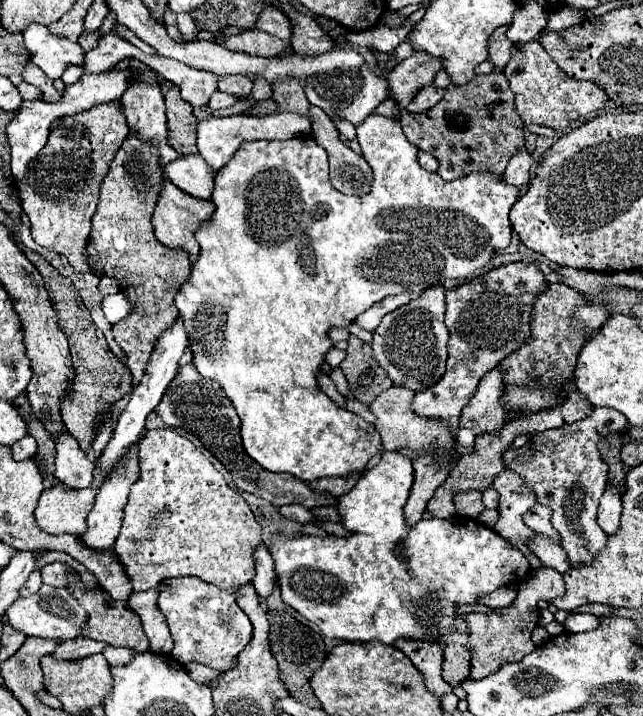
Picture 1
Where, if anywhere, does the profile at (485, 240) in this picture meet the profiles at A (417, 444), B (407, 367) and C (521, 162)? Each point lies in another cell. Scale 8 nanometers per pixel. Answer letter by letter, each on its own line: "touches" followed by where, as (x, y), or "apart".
A: touches (378, 433)
B: touches (427, 289)
C: touches (510, 183)

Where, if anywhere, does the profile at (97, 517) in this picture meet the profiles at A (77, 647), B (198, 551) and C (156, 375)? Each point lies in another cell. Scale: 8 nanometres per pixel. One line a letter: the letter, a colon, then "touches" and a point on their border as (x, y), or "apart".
A: apart
B: touches (128, 495)
C: touches (114, 468)

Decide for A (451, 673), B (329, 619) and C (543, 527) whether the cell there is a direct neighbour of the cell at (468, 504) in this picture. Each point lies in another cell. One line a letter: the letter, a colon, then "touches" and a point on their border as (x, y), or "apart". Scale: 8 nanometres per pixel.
A: apart
B: touches (467, 517)
C: apart

